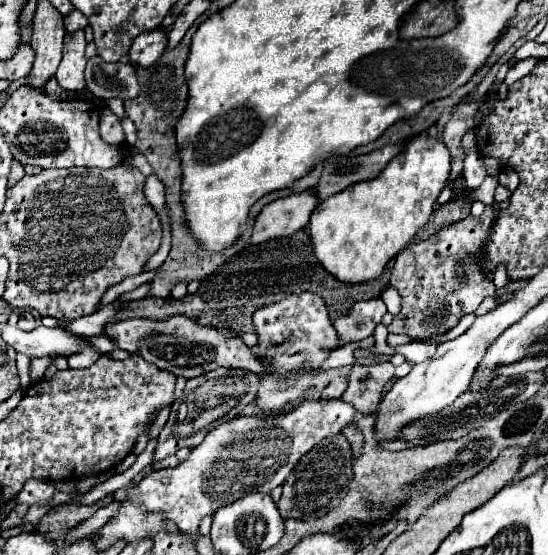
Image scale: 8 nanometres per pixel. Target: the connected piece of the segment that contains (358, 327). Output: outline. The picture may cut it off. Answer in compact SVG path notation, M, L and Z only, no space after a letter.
M381 299L357 301L351 307L351 311L347 315L341 315L333 325L337 329L341 343L353 343L353 341L361 341L373 335L375 325L381 321L385 313L387 309Z

